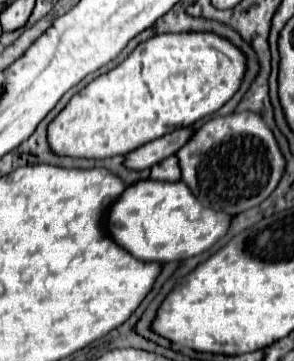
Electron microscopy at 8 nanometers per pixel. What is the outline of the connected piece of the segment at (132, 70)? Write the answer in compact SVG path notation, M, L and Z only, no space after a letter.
M162 34L134 48L116 68L94 78L48 124L48 146L58 156L112 158L222 108L240 88L246 58L214 34Z

